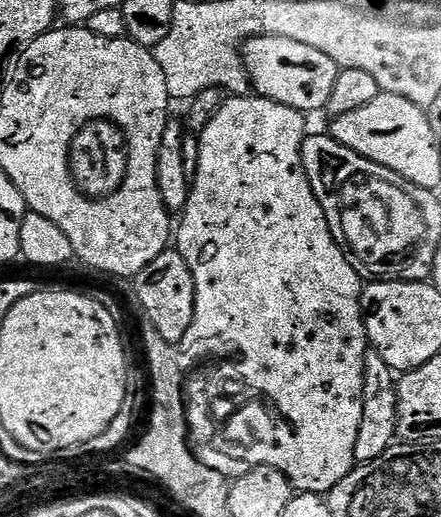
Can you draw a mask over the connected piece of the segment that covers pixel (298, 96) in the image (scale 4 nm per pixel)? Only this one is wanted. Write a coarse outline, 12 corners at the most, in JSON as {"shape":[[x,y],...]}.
{"shape":[[286,37],[242,48],[261,98],[303,113],[329,108],[336,61]]}

